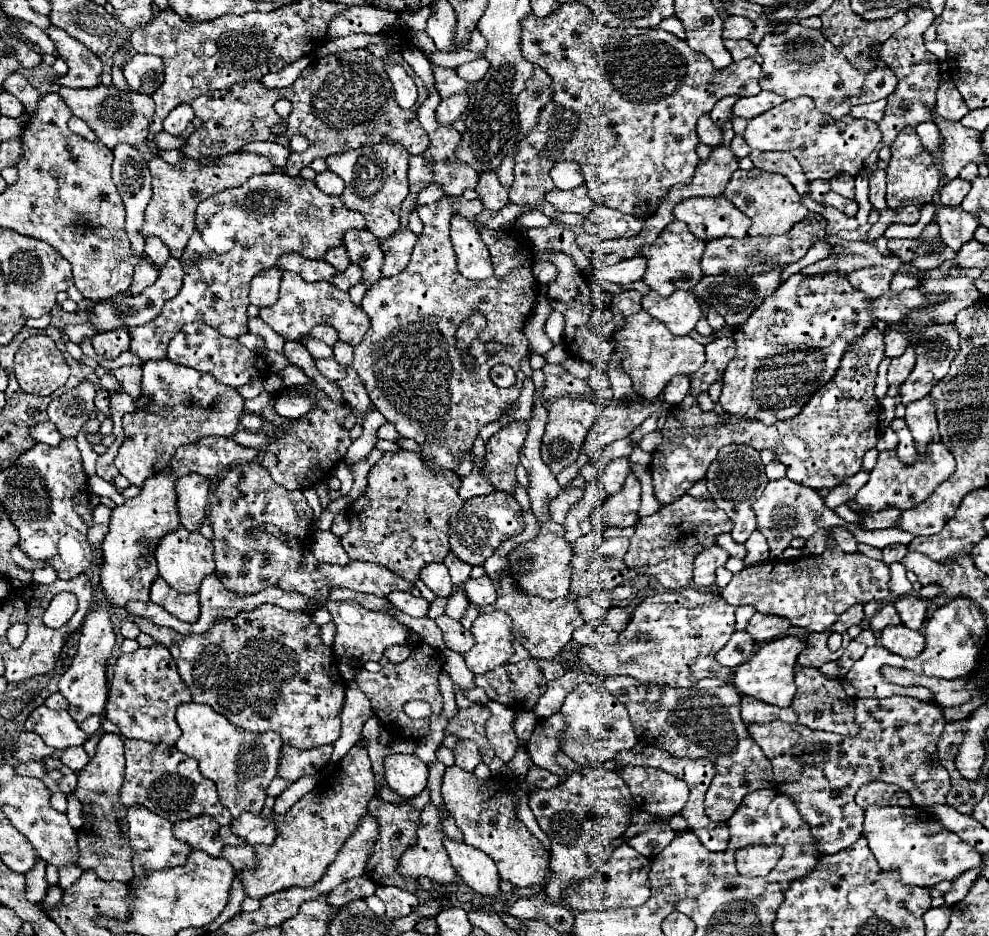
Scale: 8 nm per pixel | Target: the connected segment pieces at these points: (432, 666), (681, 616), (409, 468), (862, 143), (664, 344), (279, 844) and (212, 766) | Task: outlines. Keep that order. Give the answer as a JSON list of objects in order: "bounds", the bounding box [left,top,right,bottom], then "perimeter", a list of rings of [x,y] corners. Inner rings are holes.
[{"bounds":[355,644,443,740],"perimeter":[[[417,644],[411,650],[411,656],[401,662],[401,664],[385,664],[377,674],[367,672],[365,668],[361,668],[355,674],[355,682],[359,684],[359,688],[365,692],[365,696],[369,698],[375,716],[379,718],[381,726],[393,736],[393,738],[409,738],[409,740],[421,740],[429,734],[429,718],[421,718],[421,720],[413,720],[405,714],[403,706],[409,700],[425,700],[431,704],[433,714],[441,714],[443,712],[443,698],[439,692],[439,684],[437,684],[437,676],[441,672],[441,658],[439,652],[427,644]]]},{"bounds":[579,588,735,688],"perimeter":[[[683,588],[675,592],[659,592],[651,598],[645,598],[633,612],[631,622],[627,624],[627,630],[619,634],[619,642],[601,646],[593,652],[593,648],[579,650],[579,658],[583,658],[599,676],[633,676],[641,682],[655,682],[655,684],[667,684],[673,688],[689,688],[697,684],[703,678],[719,678],[723,682],[731,682],[733,674],[731,668],[721,666],[715,660],[715,652],[727,644],[731,634],[735,632],[735,606],[723,602],[723,598],[717,592],[701,592],[695,588]]]},{"bounds":[341,452,463,582],"perimeter":[[[385,452],[367,474],[367,490],[349,506],[351,530],[341,538],[341,546],[351,560],[381,564],[407,582],[415,582],[423,566],[443,562],[449,554],[449,518],[463,508],[459,498],[459,478],[449,472],[431,472],[415,452]]]},{"bounds":[743,96,881,180],"perimeter":[[[801,96],[801,98],[795,98],[795,100],[785,100],[783,104],[767,110],[767,114],[761,114],[759,118],[751,118],[747,128],[745,128],[743,138],[751,148],[757,148],[757,150],[785,150],[785,152],[791,152],[799,160],[807,180],[817,180],[817,178],[831,180],[839,174],[855,176],[857,172],[863,170],[863,160],[881,142],[879,126],[875,122],[865,120],[865,118],[853,118],[853,116],[843,116],[841,120],[831,120],[827,114],[819,112],[815,108],[813,100],[807,98],[807,96]]]},{"bounds":[615,310,705,398],"perimeter":[[[645,310],[623,319],[623,328],[615,336],[615,348],[621,354],[623,370],[631,376],[633,388],[643,398],[657,398],[665,384],[677,374],[693,374],[705,364],[705,350],[691,336],[675,336]]]},{"bounds":[239,744,377,898],"perimeter":[[[357,744],[339,762],[335,774],[321,782],[313,792],[305,794],[283,816],[275,814],[277,838],[271,846],[253,846],[257,852],[255,870],[239,872],[245,890],[251,898],[263,898],[273,892],[287,890],[291,886],[309,888],[327,872],[327,866],[335,862],[343,842],[357,830],[361,818],[367,814],[369,800],[377,796],[375,776],[367,748]]]},{"bounds":[175,702,283,818],"perimeter":[[[187,702],[177,708],[177,724],[183,734],[175,746],[199,762],[201,774],[215,782],[219,802],[233,814],[233,818],[239,818],[245,810],[255,814],[261,812],[267,798],[265,790],[277,774],[279,752],[283,746],[279,734],[247,732],[217,714],[211,706],[197,702]]]}]

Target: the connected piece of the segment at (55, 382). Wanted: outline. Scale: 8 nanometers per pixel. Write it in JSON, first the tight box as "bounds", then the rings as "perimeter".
{"bounds":[15,336,70,396],"perimeter":[[[51,336],[27,338],[15,352],[15,376],[23,392],[51,396],[70,376],[70,368]]]}

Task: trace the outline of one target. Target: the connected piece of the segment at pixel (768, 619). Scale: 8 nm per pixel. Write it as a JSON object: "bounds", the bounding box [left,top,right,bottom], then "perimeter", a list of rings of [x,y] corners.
{"bounds":[747,612,791,642],"perimeter":[[[755,612],[747,624],[747,632],[757,642],[769,642],[775,636],[785,634],[789,628],[791,622],[787,622],[787,618],[775,618],[773,614],[759,614],[759,612]]]}

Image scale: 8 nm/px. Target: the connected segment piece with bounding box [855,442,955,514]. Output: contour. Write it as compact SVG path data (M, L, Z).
M941 442L931 444L927 454L923 458L917 458L917 462L911 468L899 462L895 450L879 452L869 482L857 492L855 504L861 508L859 510L861 514L877 514L879 510L887 510L887 506L899 506L899 510L909 510L911 506L925 502L935 492L935 486L939 486L939 482L945 482L953 472L955 472L955 458Z

